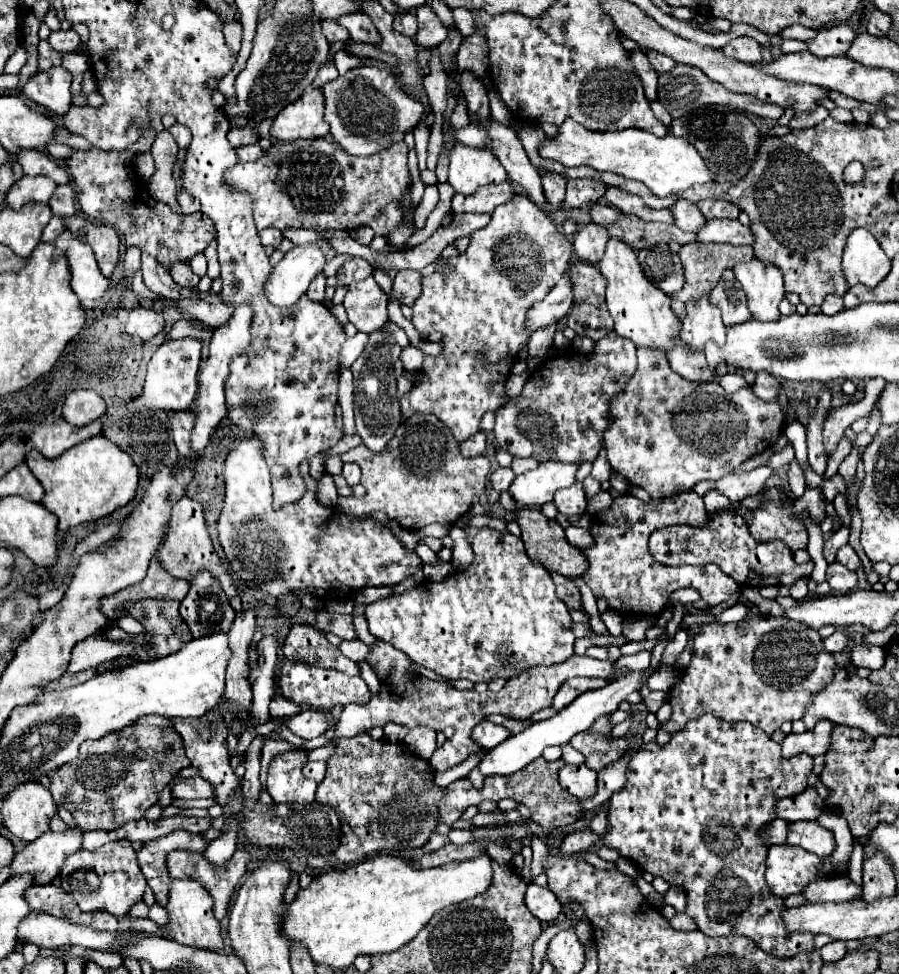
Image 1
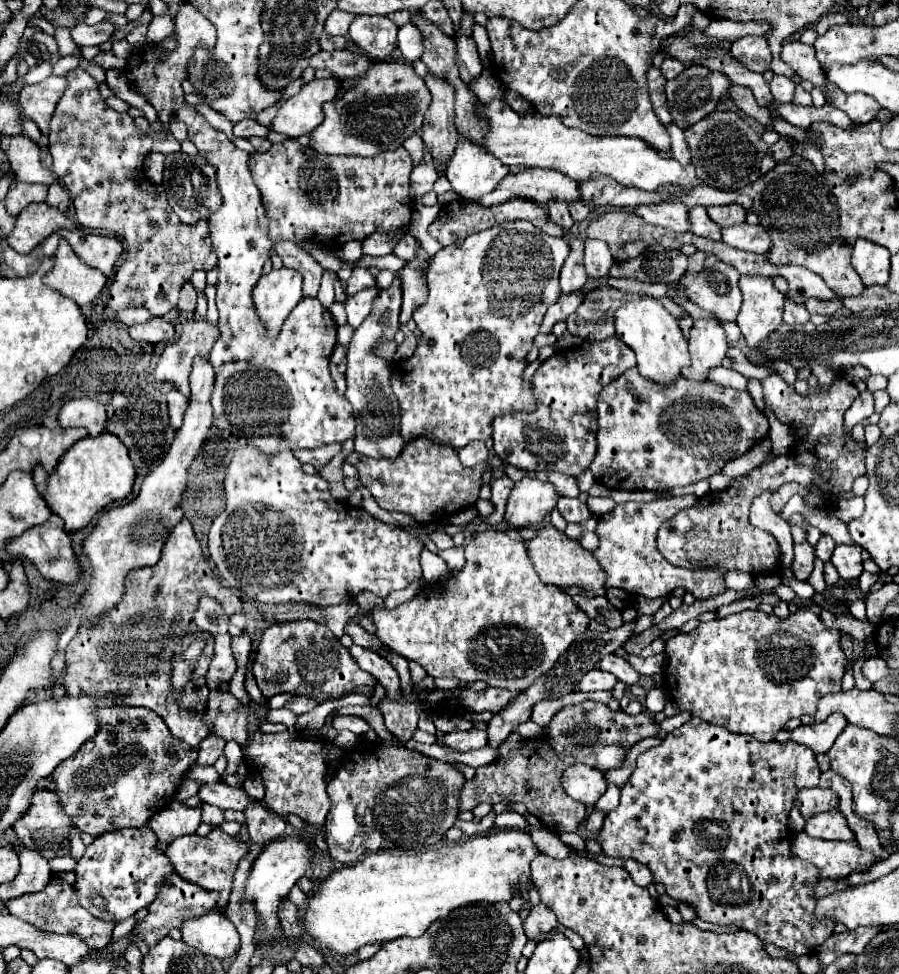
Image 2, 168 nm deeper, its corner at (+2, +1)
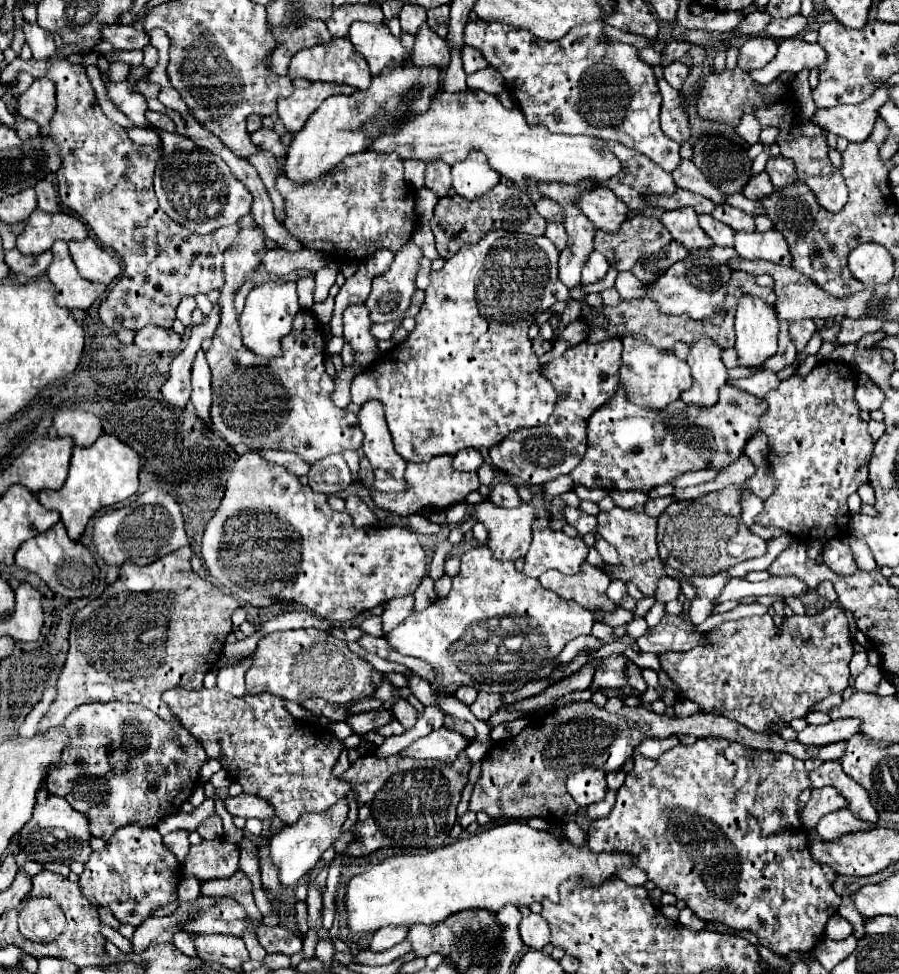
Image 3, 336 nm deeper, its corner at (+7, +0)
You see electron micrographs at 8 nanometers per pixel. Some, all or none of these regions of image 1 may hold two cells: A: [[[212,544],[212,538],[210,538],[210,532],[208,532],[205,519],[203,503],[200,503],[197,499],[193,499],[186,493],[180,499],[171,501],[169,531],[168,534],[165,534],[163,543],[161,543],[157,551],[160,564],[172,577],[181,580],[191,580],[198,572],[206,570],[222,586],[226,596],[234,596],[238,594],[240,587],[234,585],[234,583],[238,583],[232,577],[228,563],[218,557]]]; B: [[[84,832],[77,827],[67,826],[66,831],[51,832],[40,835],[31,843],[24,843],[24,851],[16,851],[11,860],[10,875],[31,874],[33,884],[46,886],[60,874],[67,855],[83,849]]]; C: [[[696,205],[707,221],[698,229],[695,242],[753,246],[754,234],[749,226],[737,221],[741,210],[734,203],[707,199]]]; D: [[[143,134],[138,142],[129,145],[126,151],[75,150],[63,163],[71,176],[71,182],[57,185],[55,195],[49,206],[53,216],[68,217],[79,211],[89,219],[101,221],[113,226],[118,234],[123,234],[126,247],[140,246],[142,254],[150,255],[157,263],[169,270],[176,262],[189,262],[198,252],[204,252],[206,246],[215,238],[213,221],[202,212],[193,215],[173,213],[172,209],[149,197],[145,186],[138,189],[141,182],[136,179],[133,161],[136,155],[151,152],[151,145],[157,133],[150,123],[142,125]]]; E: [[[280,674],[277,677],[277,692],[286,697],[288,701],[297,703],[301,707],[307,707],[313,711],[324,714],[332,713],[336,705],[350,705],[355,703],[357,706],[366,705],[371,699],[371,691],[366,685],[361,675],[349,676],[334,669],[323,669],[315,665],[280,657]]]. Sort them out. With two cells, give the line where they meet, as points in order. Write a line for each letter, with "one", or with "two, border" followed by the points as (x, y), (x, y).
A: one
B: one
C: two, border (707, 220), (710, 217), (736, 220)
D: two, border (72, 181), (76, 196), (79, 210)
E: one

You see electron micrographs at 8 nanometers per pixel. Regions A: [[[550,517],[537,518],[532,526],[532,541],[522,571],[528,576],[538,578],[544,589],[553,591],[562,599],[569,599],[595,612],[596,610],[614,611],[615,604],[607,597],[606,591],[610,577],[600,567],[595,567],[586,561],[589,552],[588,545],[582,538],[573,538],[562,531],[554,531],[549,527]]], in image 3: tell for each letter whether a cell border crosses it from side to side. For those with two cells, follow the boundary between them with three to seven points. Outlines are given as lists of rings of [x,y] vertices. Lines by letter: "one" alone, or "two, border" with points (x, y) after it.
A: two, border (585, 560), (573, 574), (564, 574), (555, 568), (551, 568), (543, 572), (538, 578)

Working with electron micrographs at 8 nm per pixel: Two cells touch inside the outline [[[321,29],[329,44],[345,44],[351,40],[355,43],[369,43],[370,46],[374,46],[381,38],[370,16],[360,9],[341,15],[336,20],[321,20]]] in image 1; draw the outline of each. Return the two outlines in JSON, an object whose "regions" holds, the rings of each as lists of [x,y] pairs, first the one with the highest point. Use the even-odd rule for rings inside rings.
{"regions":[[[[360,9],[341,15],[335,21],[348,30],[350,40],[355,43],[369,43],[370,46],[374,46],[380,41],[381,35],[378,34],[372,19],[367,13],[361,12]]],[[[321,20],[321,29],[329,44],[343,43],[350,40],[348,30],[338,25],[335,20]]]]}

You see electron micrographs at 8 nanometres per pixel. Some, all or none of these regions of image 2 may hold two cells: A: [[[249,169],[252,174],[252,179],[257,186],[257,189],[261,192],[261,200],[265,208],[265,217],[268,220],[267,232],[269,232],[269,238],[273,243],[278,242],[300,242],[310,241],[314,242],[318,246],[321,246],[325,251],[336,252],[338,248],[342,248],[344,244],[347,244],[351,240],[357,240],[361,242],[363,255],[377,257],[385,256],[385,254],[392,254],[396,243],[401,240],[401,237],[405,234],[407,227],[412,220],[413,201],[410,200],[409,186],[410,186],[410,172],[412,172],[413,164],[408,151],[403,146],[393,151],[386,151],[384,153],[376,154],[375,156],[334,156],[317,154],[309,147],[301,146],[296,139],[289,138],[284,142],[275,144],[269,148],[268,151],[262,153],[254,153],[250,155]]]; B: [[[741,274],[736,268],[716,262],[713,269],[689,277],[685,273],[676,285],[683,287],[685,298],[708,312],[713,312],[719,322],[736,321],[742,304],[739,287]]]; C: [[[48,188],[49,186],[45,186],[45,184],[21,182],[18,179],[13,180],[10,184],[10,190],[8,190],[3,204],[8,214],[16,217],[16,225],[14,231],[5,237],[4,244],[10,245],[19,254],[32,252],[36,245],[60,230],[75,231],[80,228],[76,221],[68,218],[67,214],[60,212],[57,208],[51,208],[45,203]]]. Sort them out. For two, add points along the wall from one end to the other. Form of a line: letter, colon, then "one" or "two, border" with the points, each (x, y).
A: two, border (405, 230), (397, 228), (388, 232), (374, 232), (361, 243)
B: one
C: two, border (44, 202), (29, 203), (16, 217)

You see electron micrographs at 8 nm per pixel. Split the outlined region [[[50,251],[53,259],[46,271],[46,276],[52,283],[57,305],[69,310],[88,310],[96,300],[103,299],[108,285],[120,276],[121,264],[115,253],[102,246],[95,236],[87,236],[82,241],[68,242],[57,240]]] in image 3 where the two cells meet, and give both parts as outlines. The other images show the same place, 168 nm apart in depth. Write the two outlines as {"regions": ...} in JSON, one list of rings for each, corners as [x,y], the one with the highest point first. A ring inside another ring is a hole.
{"regions":[[[[87,236],[82,241],[71,240],[67,245],[75,268],[84,279],[108,287],[120,276],[122,269],[117,255],[102,246],[95,236]]],[[[55,241],[50,251],[53,253],[53,259],[46,276],[52,283],[57,305],[69,310],[88,310],[96,300],[103,299],[107,287],[79,275],[71,260],[67,242]]]]}

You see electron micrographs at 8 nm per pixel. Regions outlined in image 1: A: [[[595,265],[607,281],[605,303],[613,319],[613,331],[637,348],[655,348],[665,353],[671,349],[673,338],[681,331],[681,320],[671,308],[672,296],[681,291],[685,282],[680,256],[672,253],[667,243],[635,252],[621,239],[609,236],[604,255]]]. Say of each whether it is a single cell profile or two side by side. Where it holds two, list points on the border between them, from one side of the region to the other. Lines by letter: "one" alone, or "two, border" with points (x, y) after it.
A: two, border (637, 252), (637, 262), (643, 274), (656, 287), (671, 297)

